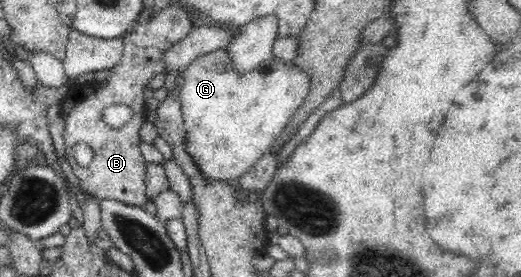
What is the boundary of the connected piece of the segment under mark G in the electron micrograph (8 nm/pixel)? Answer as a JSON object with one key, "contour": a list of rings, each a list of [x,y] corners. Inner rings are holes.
{"contour":[[[225,49],[199,55],[180,76],[180,109],[185,126],[183,146],[199,168],[203,180],[239,178],[270,151],[309,93],[309,78],[292,63],[269,58],[257,69],[237,74]]]}

